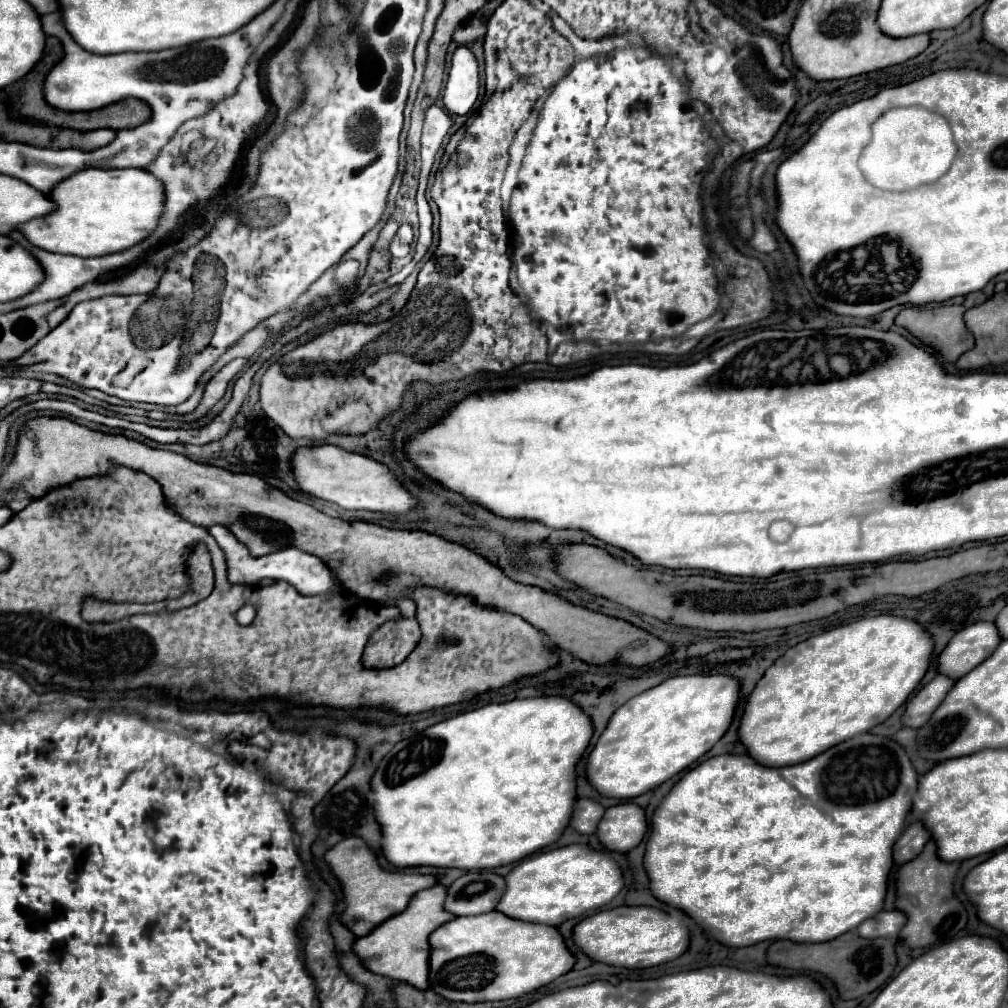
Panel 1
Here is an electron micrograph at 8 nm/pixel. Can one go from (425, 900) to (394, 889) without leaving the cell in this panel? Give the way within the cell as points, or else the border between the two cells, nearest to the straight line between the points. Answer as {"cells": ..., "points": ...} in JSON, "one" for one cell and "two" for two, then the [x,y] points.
{"cells":"two","points":[[357,938],[365,937],[378,925],[385,923],[390,917],[406,911],[414,895],[437,884]]}

